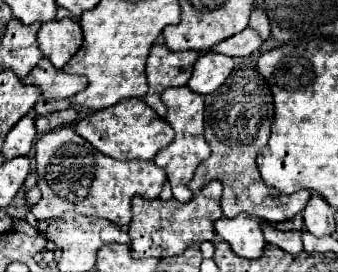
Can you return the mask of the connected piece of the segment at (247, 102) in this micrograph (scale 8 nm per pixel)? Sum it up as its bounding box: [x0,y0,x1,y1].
[189,69,311,223]

